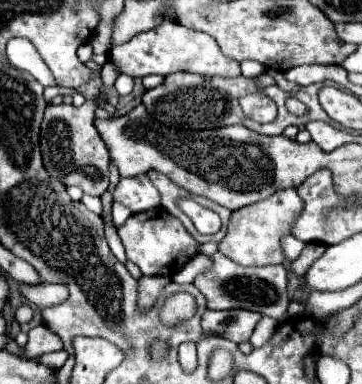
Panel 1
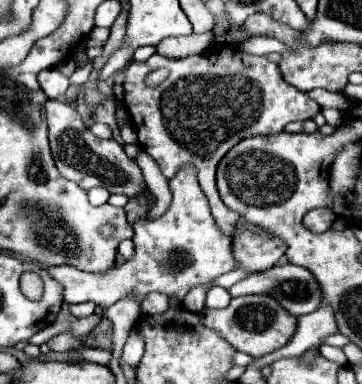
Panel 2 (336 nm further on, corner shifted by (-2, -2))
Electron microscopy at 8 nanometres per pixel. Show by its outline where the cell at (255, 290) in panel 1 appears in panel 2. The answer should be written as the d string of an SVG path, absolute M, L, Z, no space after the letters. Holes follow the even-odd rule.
M281 265L281 267L271 267L263 273L255 273L239 283L235 283L229 293L233 297L241 297L241 295L253 295L253 293L267 293L271 297L277 297L277 301L293 315L307 315L307 313L313 313L321 301L323 301L323 293L321 293L321 287L317 283L317 279L313 277L311 271L307 271L305 267L299 267L299 265Z

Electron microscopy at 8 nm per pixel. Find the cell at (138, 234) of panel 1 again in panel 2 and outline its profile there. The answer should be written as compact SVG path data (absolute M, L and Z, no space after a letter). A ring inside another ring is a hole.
M183 167L173 179L169 179L169 189L173 193L169 209L153 221L141 217L133 225L133 243L137 253L131 261L115 265L107 273L87 273L69 265L49 269L51 275L65 287L67 303L93 301L101 307L109 307L123 297L133 297L141 303L149 293L163 293L183 303L185 295L193 287L213 283L223 273L237 269L237 261L231 251L231 237L221 233L217 227L209 211L207 197L195 179L195 169Z

